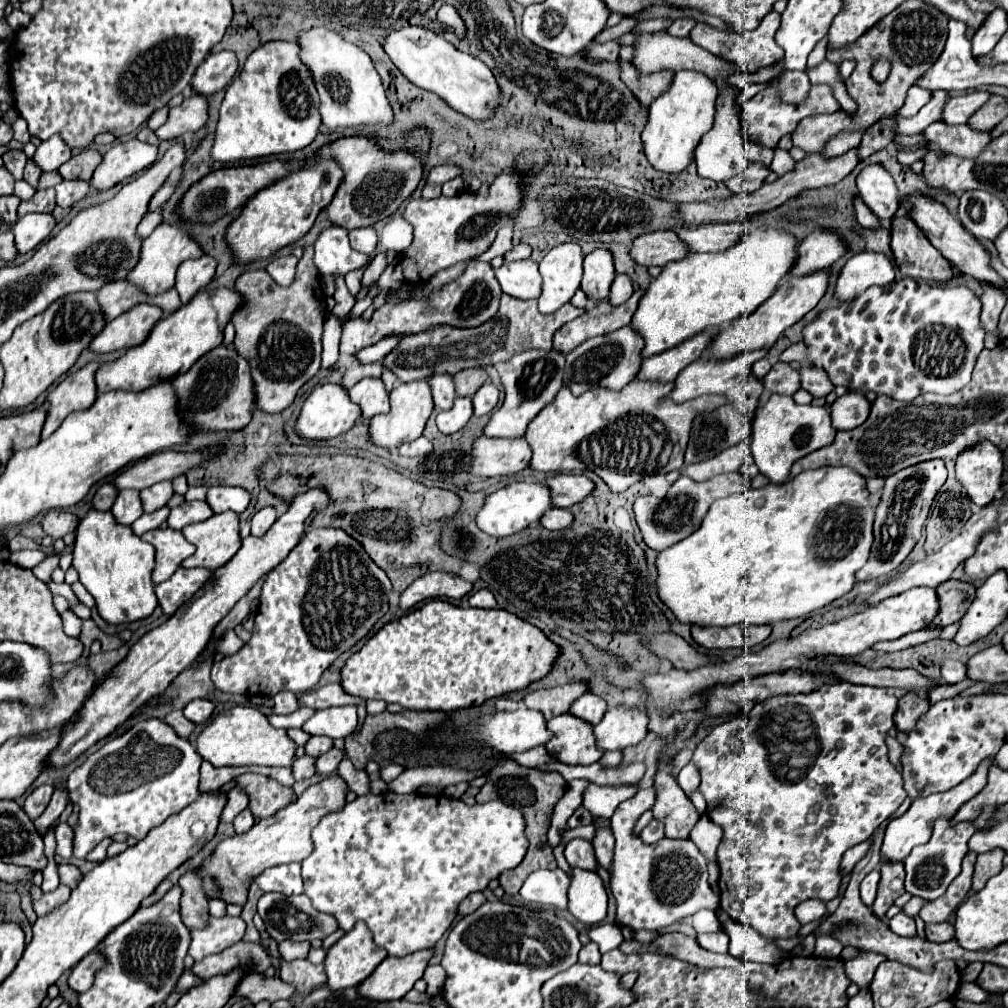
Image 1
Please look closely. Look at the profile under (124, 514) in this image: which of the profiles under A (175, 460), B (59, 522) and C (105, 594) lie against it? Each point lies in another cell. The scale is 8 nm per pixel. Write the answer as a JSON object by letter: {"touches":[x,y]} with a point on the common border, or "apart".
{"A":{"touches":[129,488]},"B":"apart","C":{"touches":[116,521]}}

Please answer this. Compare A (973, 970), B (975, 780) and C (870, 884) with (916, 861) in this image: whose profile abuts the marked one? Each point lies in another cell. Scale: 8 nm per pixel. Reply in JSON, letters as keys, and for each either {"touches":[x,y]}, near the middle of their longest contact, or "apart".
{"A":"apart","B":{"touches":[930,835]},"C":"apart"}

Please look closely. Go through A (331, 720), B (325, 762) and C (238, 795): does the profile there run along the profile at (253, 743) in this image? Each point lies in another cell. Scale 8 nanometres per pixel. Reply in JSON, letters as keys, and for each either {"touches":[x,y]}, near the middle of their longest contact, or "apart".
{"A":{"touches":[307,718]},"B":"apart","C":"apart"}

